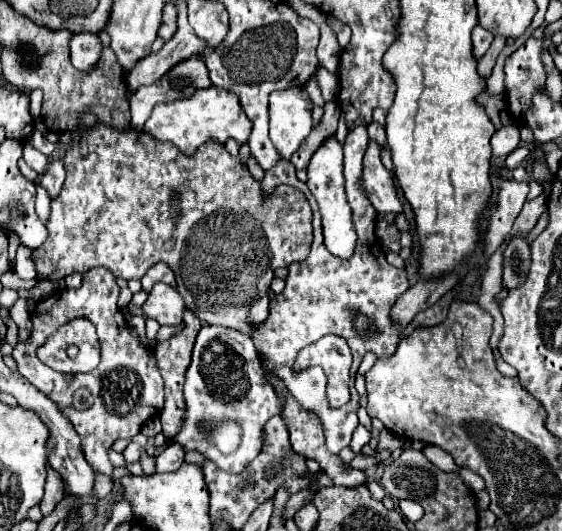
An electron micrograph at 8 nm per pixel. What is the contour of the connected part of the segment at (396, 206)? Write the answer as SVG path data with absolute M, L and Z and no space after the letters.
M370 139L368 151L364 155L362 169L362 189L366 191L368 201L378 213L398 213L402 211L402 203L396 197L394 177L380 163L380 145Z

